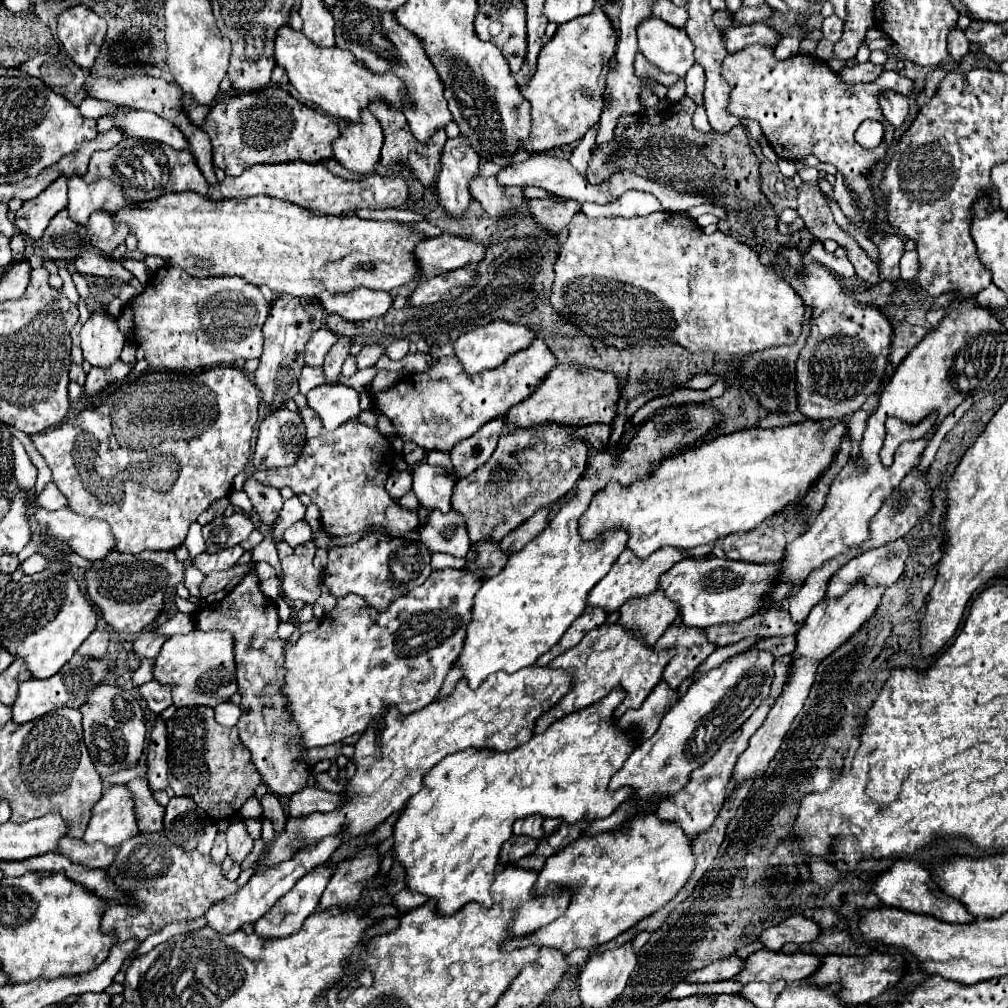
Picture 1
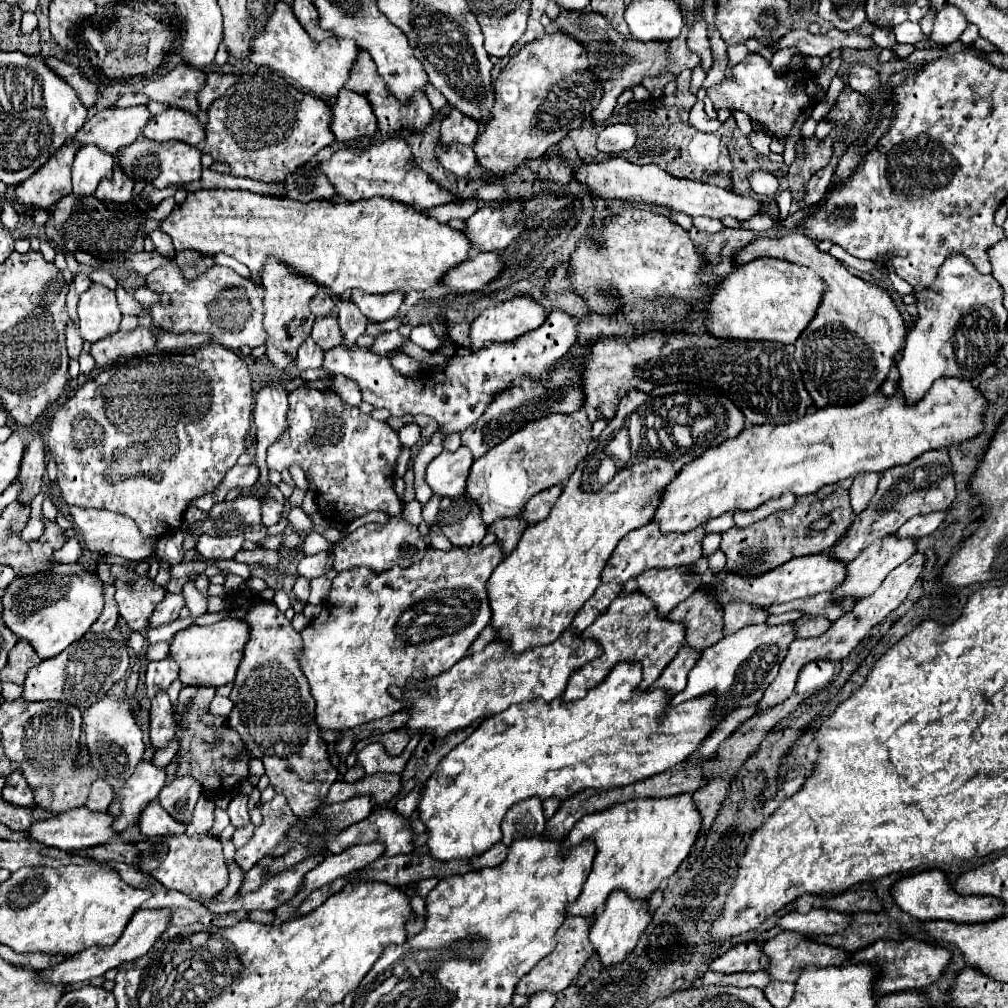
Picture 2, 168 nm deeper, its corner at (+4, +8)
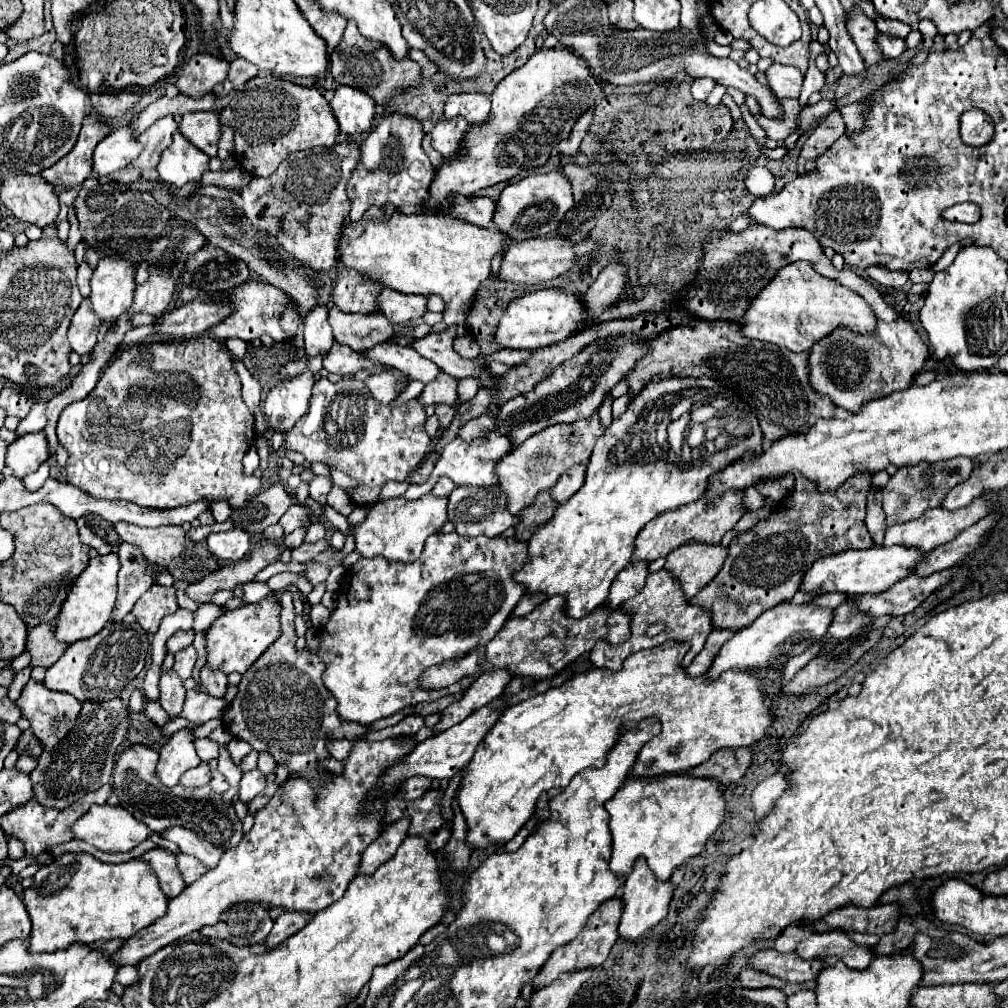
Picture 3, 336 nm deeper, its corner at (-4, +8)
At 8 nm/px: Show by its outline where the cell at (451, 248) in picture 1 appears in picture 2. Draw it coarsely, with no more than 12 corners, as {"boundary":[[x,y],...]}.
{"boundary":[[523,205],[479,209],[465,223],[471,249],[501,251],[523,229]]}

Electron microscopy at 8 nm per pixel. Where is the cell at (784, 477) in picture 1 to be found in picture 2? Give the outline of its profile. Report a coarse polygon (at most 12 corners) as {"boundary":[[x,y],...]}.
{"boundary":[[941,379],[751,425],[663,489],[687,533],[787,491],[907,465],[979,435],[985,399]]}

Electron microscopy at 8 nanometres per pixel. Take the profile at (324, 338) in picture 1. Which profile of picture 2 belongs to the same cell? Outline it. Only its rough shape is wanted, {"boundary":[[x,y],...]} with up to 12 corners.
{"boundary":[[337,317],[317,319],[311,331],[323,351],[343,345]]}

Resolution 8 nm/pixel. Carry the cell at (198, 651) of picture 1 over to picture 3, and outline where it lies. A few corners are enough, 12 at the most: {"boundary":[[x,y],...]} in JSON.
{"boundary":[[275,591],[223,613],[207,665],[245,673],[281,635]]}

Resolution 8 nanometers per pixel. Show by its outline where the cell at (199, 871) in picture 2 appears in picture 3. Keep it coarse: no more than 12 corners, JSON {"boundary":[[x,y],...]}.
{"boundary":[[177,855],[187,885],[195,883],[207,867],[195,857]]}

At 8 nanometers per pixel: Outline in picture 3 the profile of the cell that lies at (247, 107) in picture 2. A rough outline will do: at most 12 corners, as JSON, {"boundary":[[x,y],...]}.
{"boundary":[[255,77],[221,111],[235,159],[269,177],[289,153],[331,147],[319,89]]}

